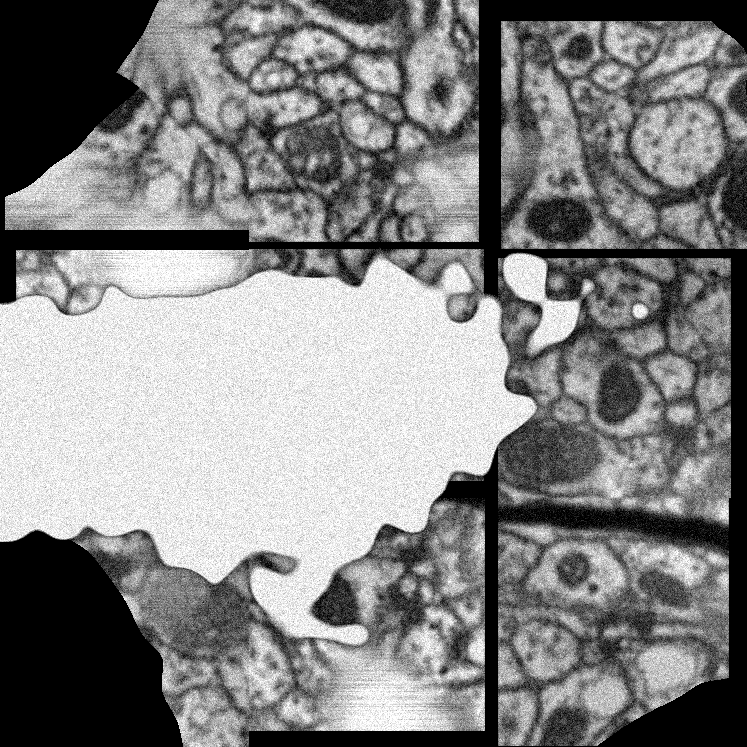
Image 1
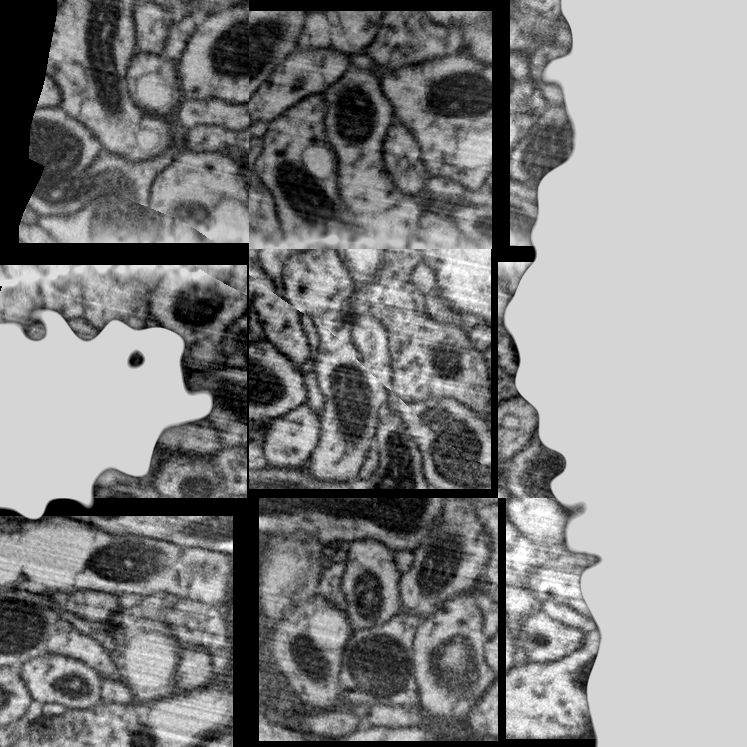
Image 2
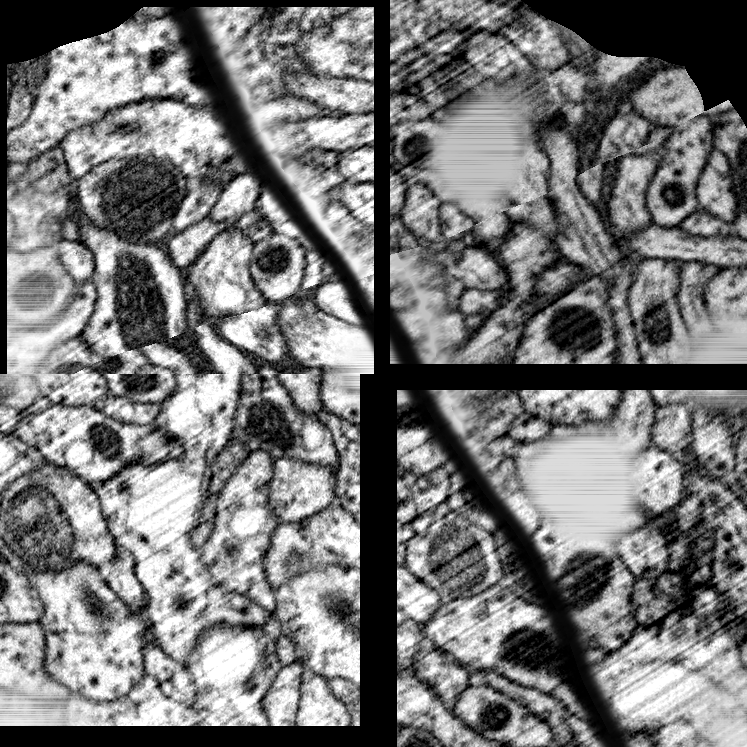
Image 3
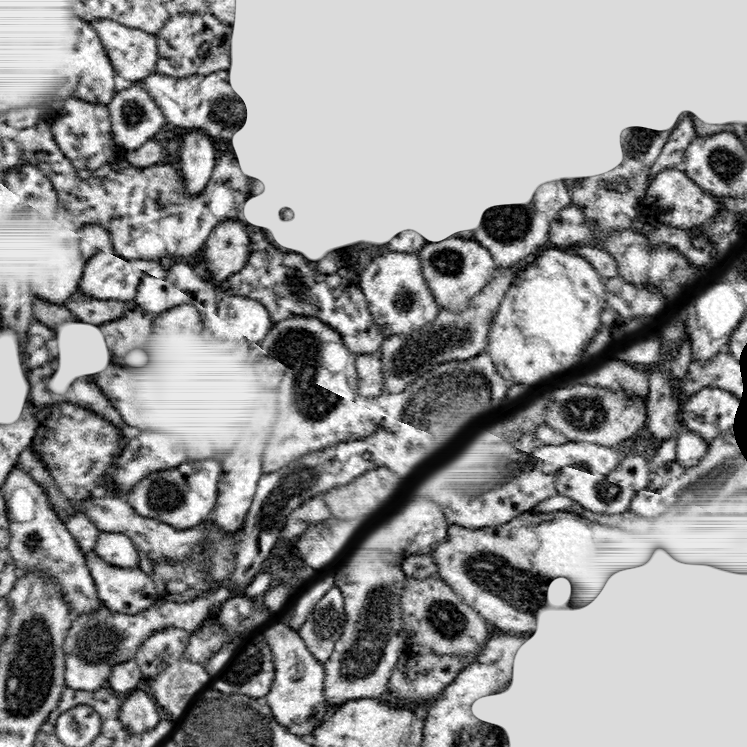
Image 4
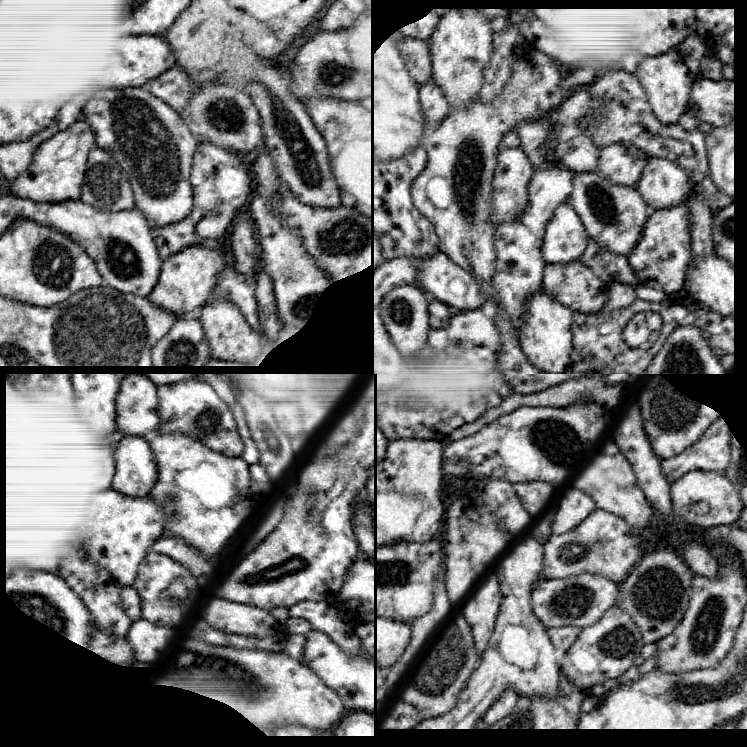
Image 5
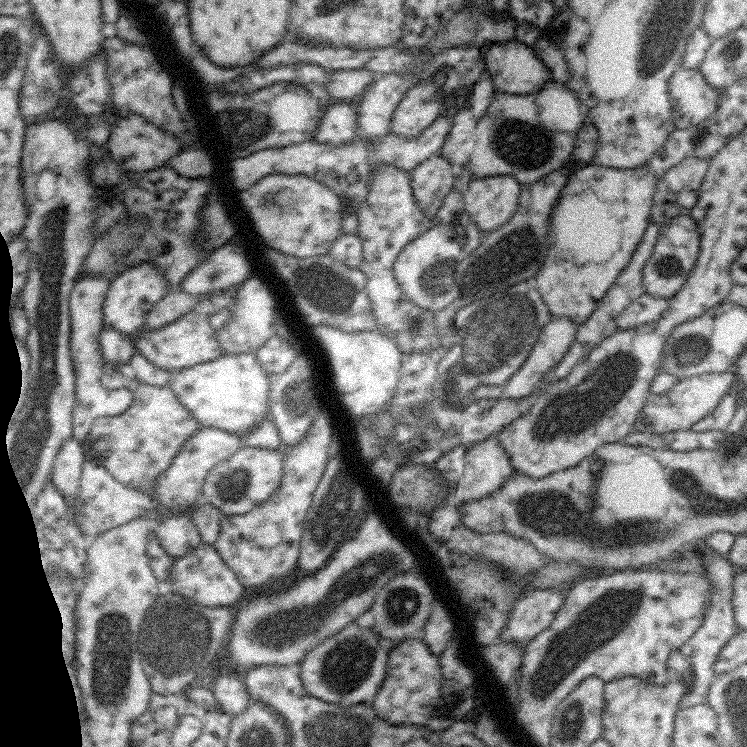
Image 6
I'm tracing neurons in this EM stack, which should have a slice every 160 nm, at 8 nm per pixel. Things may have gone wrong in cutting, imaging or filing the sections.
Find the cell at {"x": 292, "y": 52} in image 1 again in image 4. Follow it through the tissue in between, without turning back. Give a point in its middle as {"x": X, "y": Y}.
{"x": 114, "y": 274}

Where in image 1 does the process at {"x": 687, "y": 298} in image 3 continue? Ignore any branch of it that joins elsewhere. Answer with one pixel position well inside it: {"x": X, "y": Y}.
{"x": 603, "y": 119}

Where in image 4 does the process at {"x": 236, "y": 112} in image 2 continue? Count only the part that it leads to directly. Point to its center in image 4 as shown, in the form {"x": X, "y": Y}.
{"x": 230, "y": 741}

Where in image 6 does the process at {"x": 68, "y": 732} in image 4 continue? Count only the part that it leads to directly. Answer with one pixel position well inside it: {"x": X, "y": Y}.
{"x": 190, "y": 729}

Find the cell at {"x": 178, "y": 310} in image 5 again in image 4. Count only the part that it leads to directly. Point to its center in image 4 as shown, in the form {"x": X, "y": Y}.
{"x": 364, "y": 733}

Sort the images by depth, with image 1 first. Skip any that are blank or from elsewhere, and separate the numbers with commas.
1, 3, 6, 4, 5, 2

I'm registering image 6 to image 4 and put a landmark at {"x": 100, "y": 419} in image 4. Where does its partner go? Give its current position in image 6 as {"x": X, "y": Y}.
{"x": 147, "y": 409}

